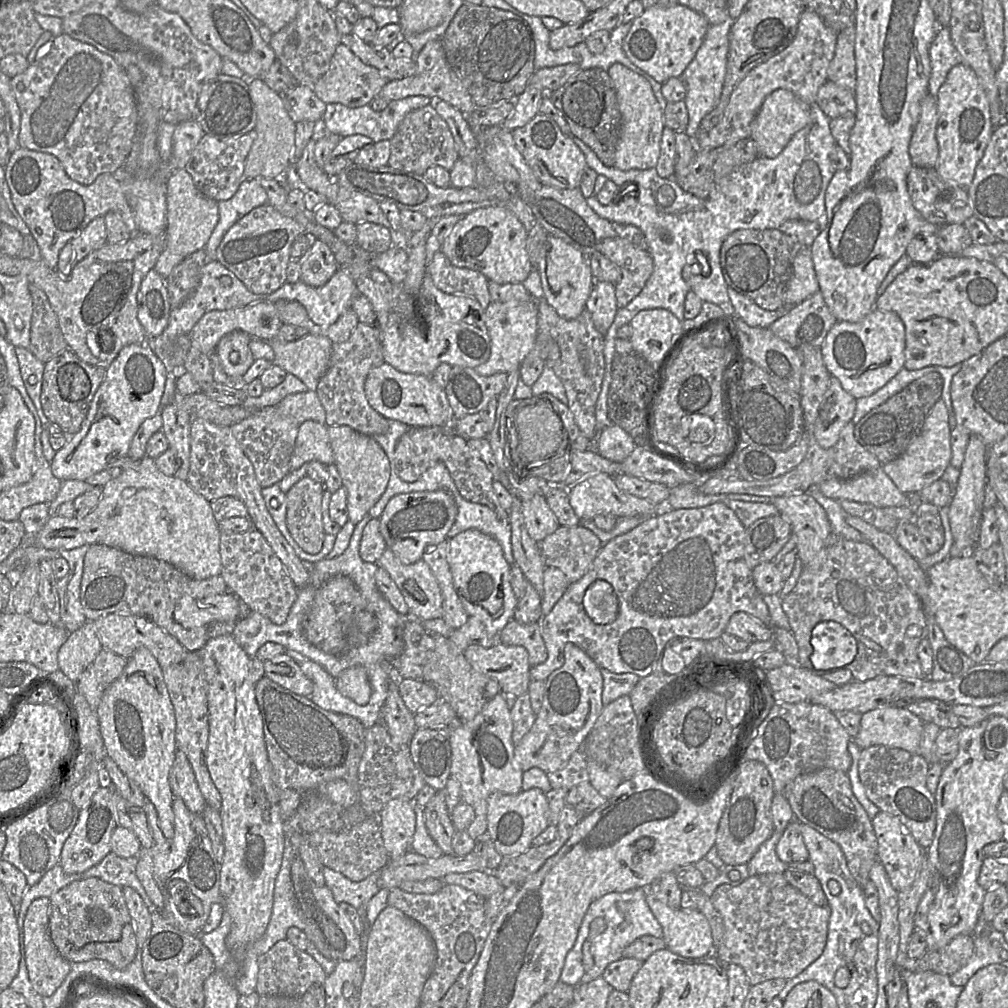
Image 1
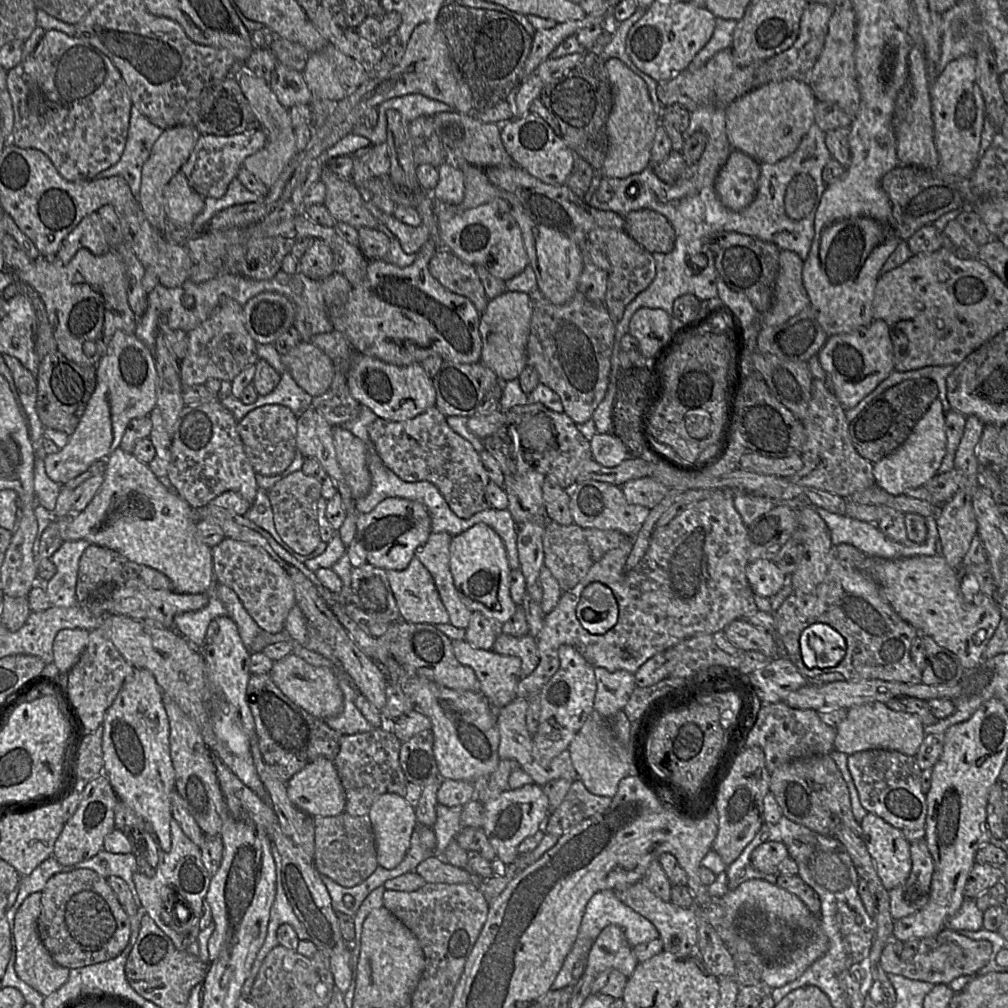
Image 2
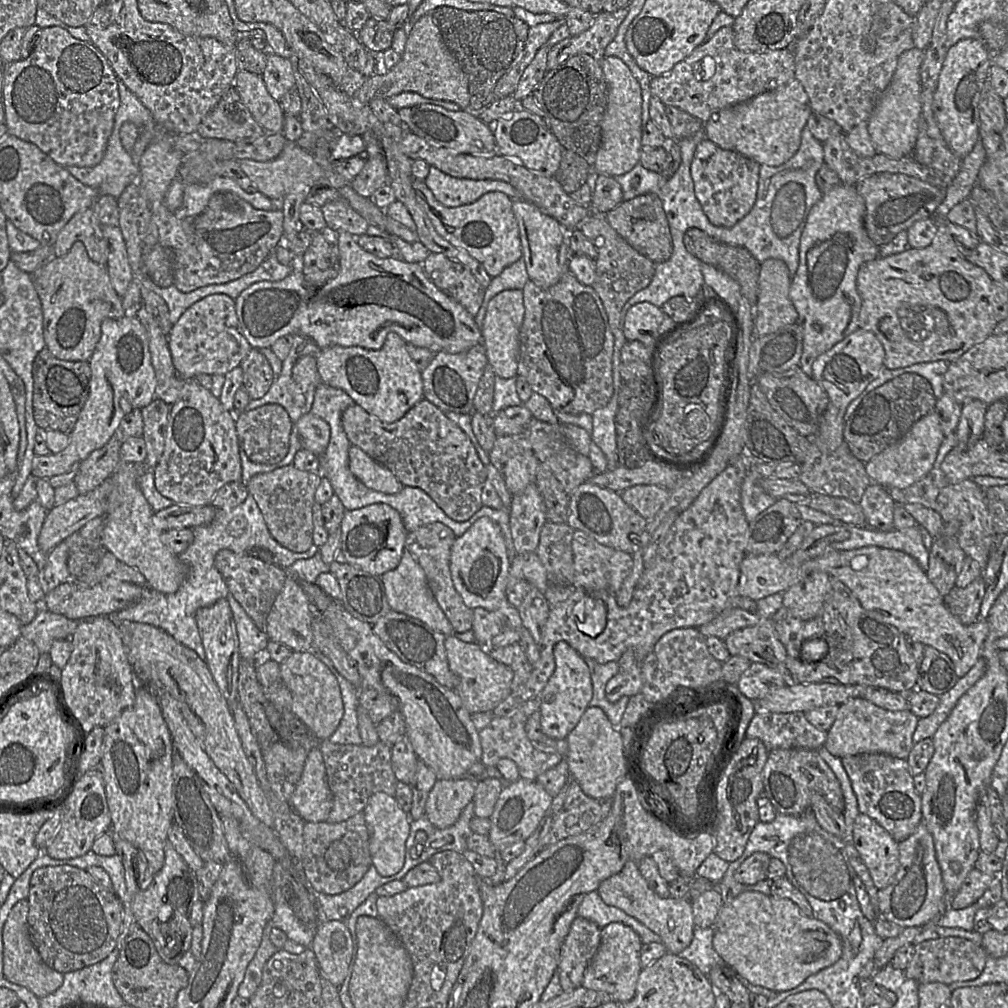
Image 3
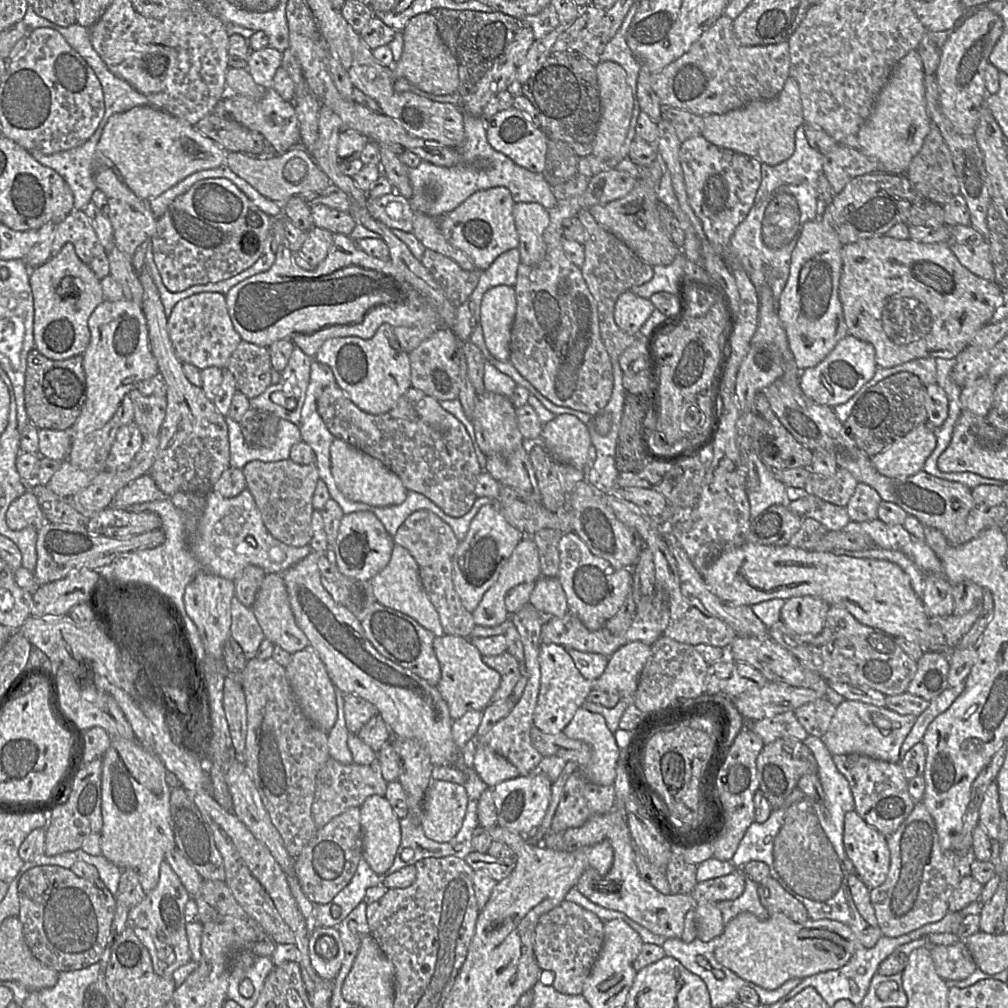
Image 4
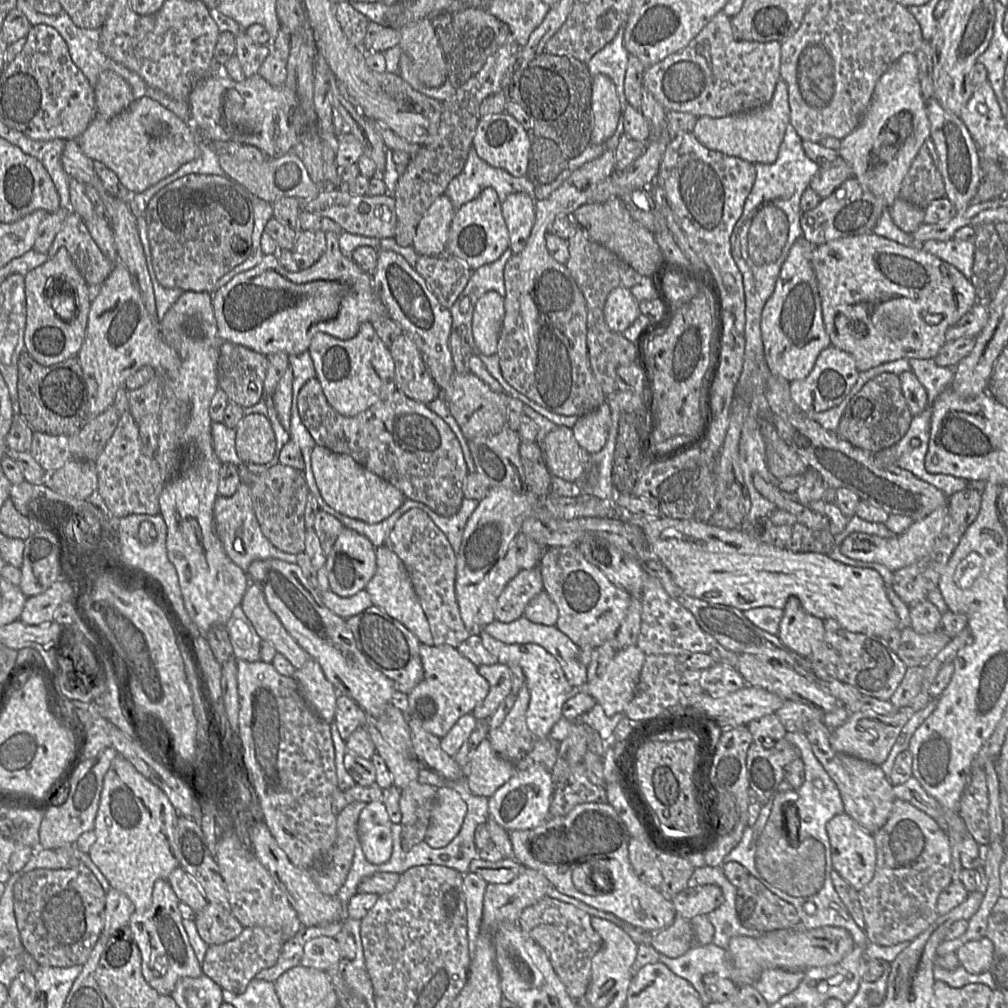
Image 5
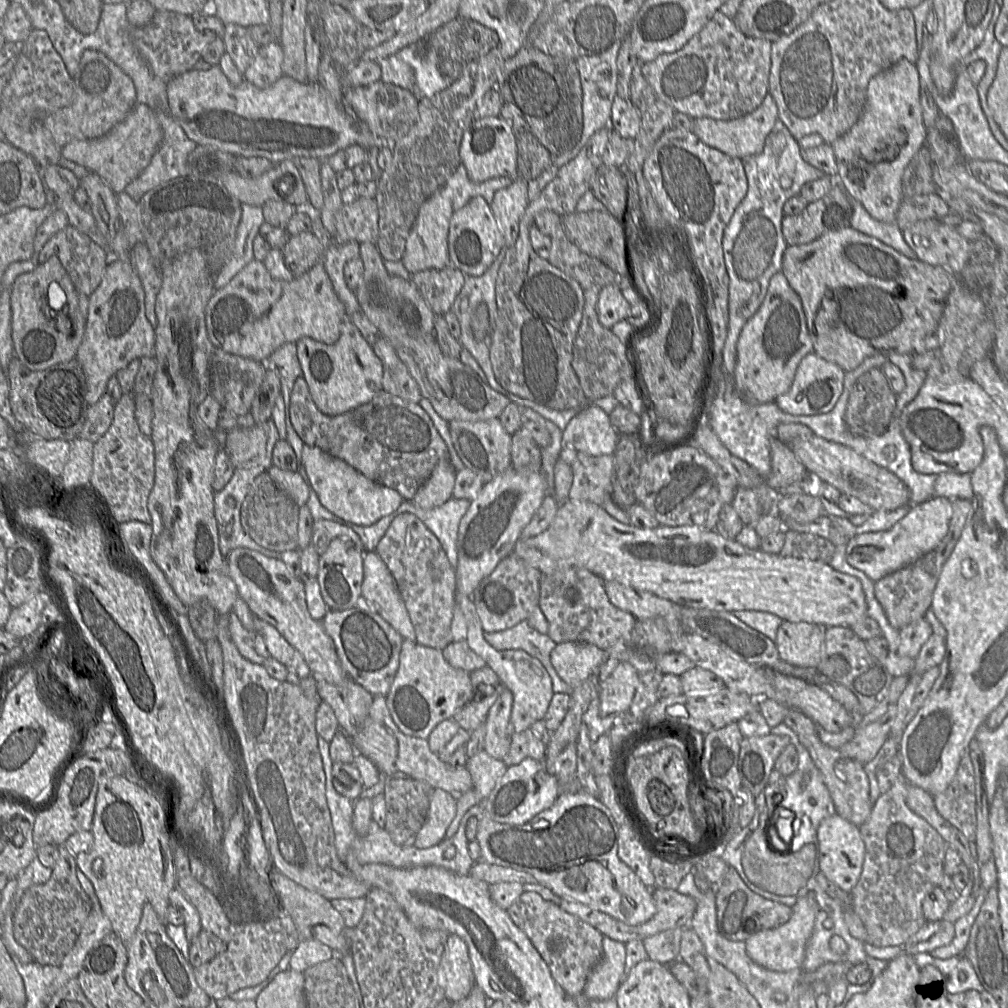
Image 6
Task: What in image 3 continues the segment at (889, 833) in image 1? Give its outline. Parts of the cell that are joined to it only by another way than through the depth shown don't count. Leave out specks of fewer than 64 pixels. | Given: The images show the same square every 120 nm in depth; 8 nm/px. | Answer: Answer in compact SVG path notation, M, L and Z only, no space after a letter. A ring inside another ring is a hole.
M861 814L856 817L852 844L858 851L879 889L886 888L899 869L899 848L893 837L875 820Z

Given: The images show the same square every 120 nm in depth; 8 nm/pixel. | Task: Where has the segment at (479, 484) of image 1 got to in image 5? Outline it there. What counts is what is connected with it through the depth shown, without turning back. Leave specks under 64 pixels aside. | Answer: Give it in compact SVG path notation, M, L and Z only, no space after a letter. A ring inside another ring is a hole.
M312 378L301 388L297 408L302 423L316 445L349 455L358 464L399 489L407 499L425 504L441 516L452 516L460 509L464 499L463 482L468 475L462 447L448 424L426 404L396 390L387 399L356 416L343 416L330 406L319 380Z

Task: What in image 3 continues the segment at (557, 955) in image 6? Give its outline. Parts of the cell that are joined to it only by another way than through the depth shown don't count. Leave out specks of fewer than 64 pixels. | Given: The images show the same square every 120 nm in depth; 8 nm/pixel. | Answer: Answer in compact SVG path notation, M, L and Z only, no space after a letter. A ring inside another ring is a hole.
M576 916L564 938L557 967L563 991L581 986L585 970L595 955L601 939L601 928L594 922Z

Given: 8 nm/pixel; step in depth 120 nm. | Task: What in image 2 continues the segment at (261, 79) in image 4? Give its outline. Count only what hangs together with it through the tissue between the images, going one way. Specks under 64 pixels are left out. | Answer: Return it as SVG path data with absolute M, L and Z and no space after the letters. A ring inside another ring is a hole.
M280 63L269 81L271 90L280 104L289 110L294 105L309 105L313 94L308 88L302 72L288 68Z

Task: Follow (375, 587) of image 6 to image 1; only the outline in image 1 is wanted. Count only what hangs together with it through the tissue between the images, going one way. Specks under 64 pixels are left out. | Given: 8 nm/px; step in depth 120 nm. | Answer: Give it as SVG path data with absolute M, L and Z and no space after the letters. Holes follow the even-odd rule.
M389 549L377 561L399 588L409 613L420 620L442 618L442 595L439 585L423 559L403 564Z

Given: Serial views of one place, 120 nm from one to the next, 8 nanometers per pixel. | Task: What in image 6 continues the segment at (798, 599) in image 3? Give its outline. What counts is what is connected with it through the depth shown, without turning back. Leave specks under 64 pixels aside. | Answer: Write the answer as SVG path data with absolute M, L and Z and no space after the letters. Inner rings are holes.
M782 621L775 640L781 659L794 666L817 668L824 652L824 628L807 622Z

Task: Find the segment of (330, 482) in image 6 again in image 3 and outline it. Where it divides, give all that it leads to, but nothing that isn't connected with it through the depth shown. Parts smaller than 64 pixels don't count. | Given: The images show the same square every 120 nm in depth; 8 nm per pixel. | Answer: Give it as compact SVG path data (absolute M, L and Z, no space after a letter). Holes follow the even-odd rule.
M354 445L349 448L349 469L366 487L378 492L396 494L404 487L387 467Z

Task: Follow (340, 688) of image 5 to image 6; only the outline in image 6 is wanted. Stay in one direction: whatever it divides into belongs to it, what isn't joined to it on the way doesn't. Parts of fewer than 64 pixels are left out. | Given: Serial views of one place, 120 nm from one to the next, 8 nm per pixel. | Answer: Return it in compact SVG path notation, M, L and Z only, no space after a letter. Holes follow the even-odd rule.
M248 548L233 549L226 561L238 596L247 603L256 617L275 627L301 653L317 681L340 684L349 678L340 665L334 643L325 632L322 622L313 619L308 612L305 584L283 561Z

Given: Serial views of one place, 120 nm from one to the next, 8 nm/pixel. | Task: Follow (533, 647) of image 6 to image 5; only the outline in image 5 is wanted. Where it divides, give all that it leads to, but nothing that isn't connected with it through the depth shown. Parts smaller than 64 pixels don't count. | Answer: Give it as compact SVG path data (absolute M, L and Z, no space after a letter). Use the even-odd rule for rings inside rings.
M522 615L518 619L509 623L495 620L482 627L482 630L504 644L534 643L542 646L557 659L568 683L572 687L582 686L587 680L587 667L581 664L578 660L579 647L555 625L547 626L537 624L531 622Z

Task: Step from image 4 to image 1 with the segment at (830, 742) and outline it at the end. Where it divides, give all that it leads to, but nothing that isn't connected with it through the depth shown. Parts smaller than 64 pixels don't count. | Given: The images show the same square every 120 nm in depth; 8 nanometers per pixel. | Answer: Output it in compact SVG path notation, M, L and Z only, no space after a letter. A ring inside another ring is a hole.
M881 707L862 714L859 732L852 741L861 749L883 745L918 754L923 725L918 716L904 707Z

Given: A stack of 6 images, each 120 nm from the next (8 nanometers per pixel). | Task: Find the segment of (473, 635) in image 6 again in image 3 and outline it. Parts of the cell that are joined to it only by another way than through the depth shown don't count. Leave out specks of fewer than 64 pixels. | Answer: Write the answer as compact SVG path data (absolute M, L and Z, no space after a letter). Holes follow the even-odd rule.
M568 643L554 645L555 670L540 693L540 725L543 733L553 739L566 739L577 725L592 699L592 682L585 660Z

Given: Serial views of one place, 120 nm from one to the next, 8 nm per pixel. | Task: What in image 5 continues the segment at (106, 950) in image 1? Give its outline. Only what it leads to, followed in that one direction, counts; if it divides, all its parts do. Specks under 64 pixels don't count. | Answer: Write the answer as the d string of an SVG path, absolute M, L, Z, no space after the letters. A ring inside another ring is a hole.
M84 863L78 868L39 868L14 885L14 913L21 942L40 966L72 967L89 958L105 924L106 892Z

